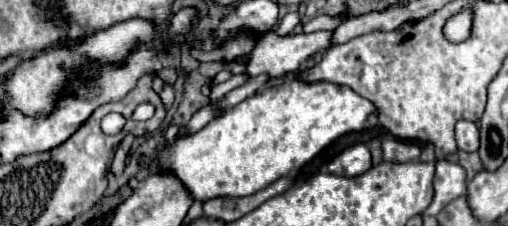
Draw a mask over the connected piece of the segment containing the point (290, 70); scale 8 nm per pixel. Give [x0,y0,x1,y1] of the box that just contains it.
[246,30,334,78]

